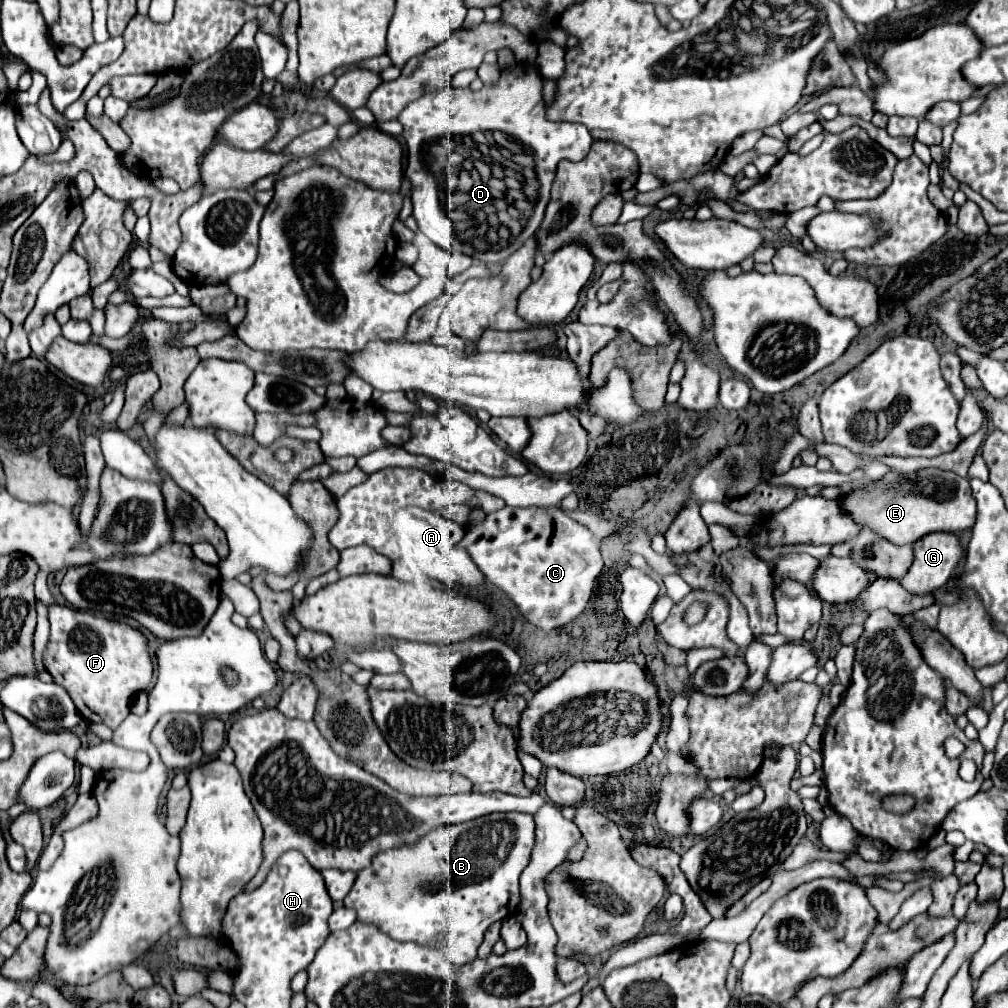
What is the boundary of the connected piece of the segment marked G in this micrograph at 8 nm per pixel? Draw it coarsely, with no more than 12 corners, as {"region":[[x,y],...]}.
{"region":[[955,534],[913,544],[899,584],[911,594],[945,586],[963,550]]}

